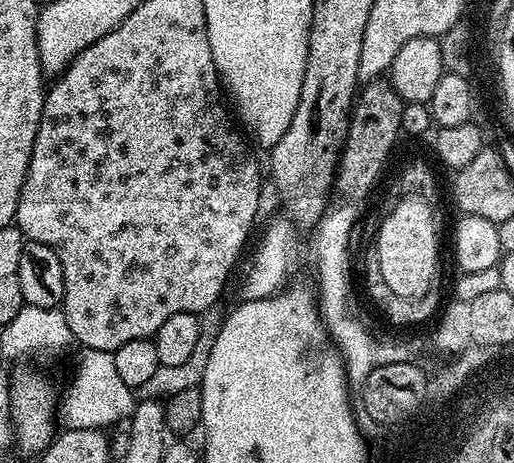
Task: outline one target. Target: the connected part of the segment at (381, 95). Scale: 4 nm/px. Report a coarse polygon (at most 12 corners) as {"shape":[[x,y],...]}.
{"shape":[[365,83],[336,171],[343,199],[366,198],[402,134],[404,103]]}

